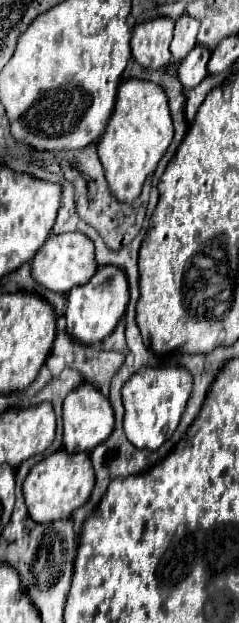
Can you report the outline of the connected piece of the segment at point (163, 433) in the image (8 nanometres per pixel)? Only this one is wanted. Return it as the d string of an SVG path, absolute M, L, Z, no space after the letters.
M142 366L122 388L124 400L124 432L136 448L158 450L178 428L180 416L186 408L192 390L192 376L184 366L152 368Z

